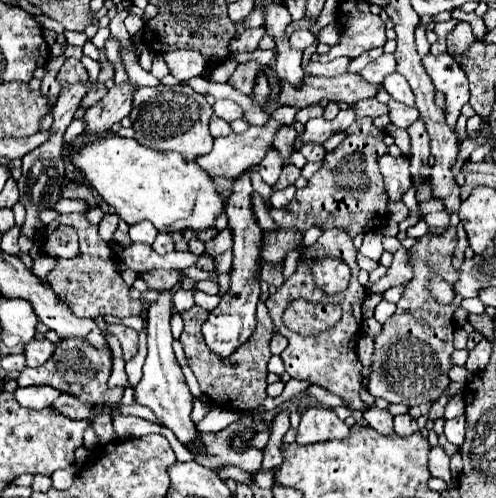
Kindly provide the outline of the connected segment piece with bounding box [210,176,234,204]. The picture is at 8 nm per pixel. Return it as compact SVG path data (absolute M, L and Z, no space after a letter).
M210 176L212 178L212 182L214 182L214 186L216 186L216 192L218 192L218 196L224 200L224 204L228 204L228 198L230 198L230 194L232 194L232 178L226 178L226 176Z

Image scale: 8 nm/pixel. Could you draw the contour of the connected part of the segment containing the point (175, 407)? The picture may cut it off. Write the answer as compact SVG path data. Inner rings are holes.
M162 290L158 300L150 304L146 328L148 328L148 356L144 364L144 376L140 384L134 388L134 400L142 406L148 406L166 428L170 428L180 442L196 442L198 450L204 452L198 432L194 428L194 422L190 418L192 412L192 394L186 386L182 368L176 362L176 356L172 352L172 332L170 332L170 316L172 316L172 290Z

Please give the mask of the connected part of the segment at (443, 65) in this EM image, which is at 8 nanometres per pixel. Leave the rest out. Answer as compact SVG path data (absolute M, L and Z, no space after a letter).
M428 54L422 58L422 64L428 76L432 78L436 90L442 92L446 98L444 118L446 124L454 130L456 120L460 116L460 108L468 102L468 80L462 68L458 68L458 64L448 54L440 54L440 56Z

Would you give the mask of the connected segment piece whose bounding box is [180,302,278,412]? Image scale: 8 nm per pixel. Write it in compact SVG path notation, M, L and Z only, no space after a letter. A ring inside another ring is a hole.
M264 302L258 304L258 324L254 334L250 336L250 340L246 344L242 344L228 360L216 360L216 356L212 356L212 352L208 352L208 346L204 344L200 326L204 322L204 318L208 316L208 312L200 306L192 306L190 310L180 312L182 320L184 320L184 332L180 336L180 342L184 346L184 354L188 360L188 366L192 368L192 372L198 378L200 390L202 394L218 408L226 408L226 410L234 410L234 412L248 412L260 406L260 402L268 396L266 394L266 376L268 376L268 360L270 360L270 340L272 336L278 332L272 318L268 316L268 310L264 306Z

